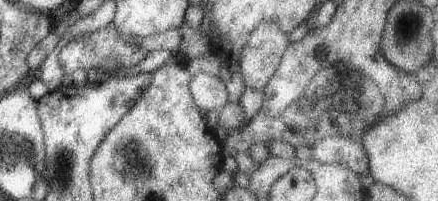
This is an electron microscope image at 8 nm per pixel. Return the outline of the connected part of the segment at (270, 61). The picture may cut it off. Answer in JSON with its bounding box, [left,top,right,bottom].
[238,23,289,91]

